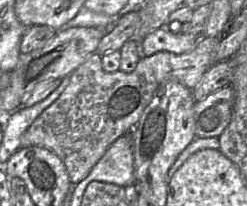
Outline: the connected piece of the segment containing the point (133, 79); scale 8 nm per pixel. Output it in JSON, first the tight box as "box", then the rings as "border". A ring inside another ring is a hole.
{"box":[21,37,217,184],"border":[[[206,37],[193,50],[184,54],[160,51],[148,57],[142,56],[136,69],[131,73],[125,73],[121,70],[104,71],[102,55],[93,53],[71,73],[69,85],[56,101],[46,108],[22,134],[21,148],[41,147],[50,150],[65,165],[71,183],[78,184],[89,175],[113,142],[125,134],[131,134],[144,109],[163,82],[176,80],[192,90],[204,73],[216,63],[217,46],[217,37]]]}

